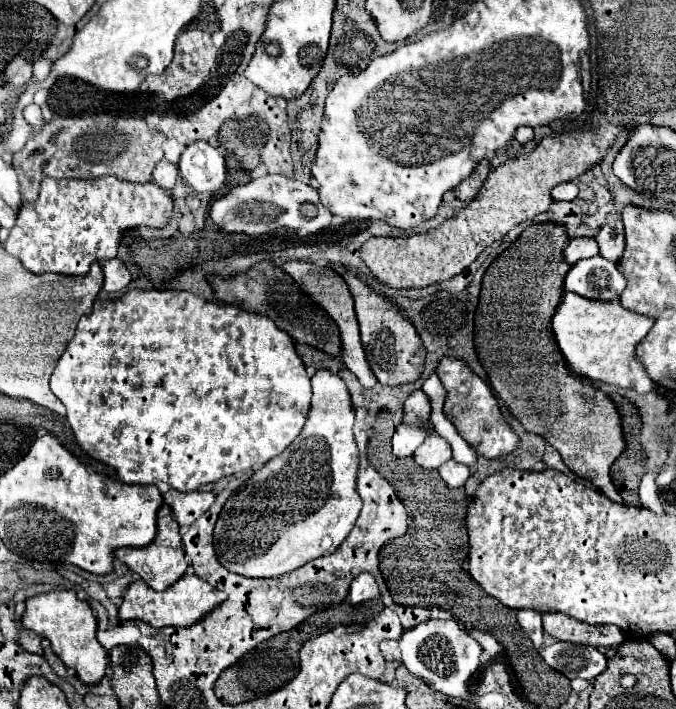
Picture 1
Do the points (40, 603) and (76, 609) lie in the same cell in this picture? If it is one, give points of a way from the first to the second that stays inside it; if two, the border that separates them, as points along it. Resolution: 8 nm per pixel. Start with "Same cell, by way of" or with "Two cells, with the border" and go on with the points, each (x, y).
Same cell, by way of (58, 607)

